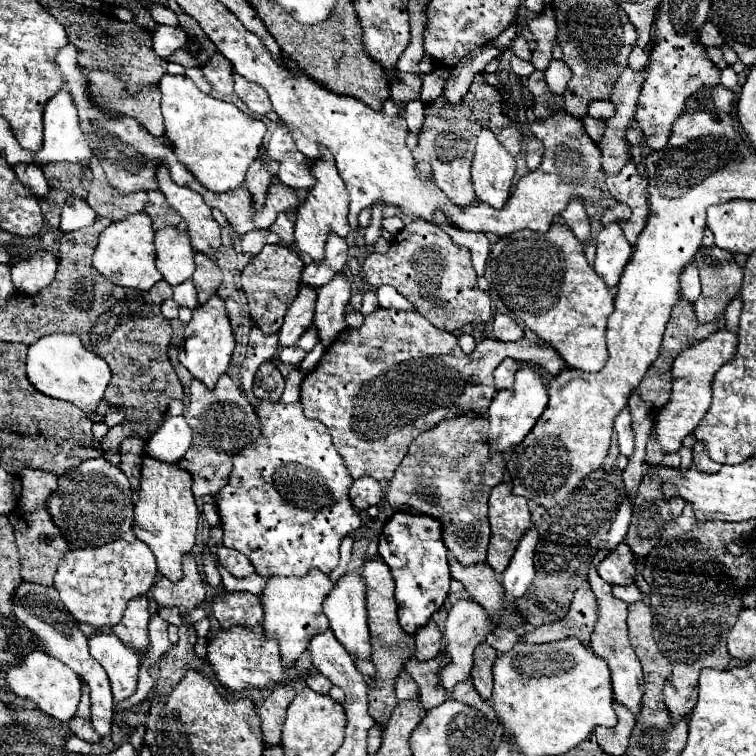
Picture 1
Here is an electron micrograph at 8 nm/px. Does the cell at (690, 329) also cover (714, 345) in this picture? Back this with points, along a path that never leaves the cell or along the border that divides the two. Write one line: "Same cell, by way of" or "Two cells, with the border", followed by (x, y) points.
Two cells, with the border (671, 364), (681, 355), (681, 352), (687, 352), (693, 344), (707, 339), (716, 331), (719, 331), (721, 326)

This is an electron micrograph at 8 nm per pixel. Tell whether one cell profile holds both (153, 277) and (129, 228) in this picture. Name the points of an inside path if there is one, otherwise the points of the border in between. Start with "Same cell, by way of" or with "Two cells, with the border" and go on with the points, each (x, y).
Same cell, by way of (140, 253)

